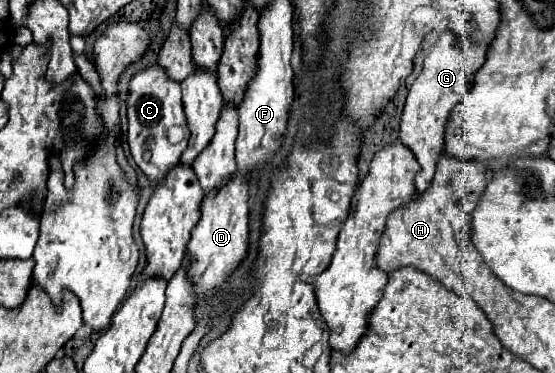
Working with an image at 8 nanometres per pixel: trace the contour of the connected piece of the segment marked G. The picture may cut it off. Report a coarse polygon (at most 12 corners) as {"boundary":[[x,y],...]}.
{"boundary":[[449,30],[425,58],[399,140],[421,164],[417,196],[435,174],[445,124],[485,62],[485,46]]}

